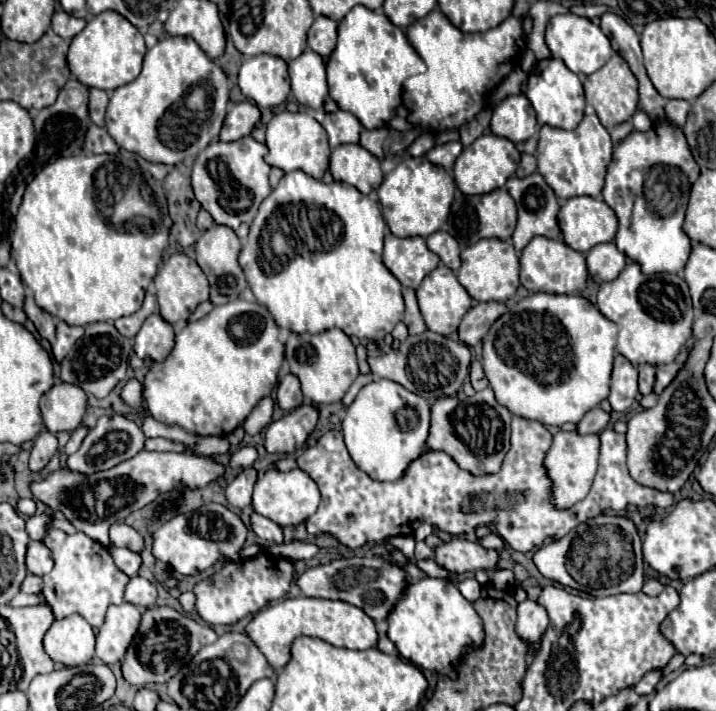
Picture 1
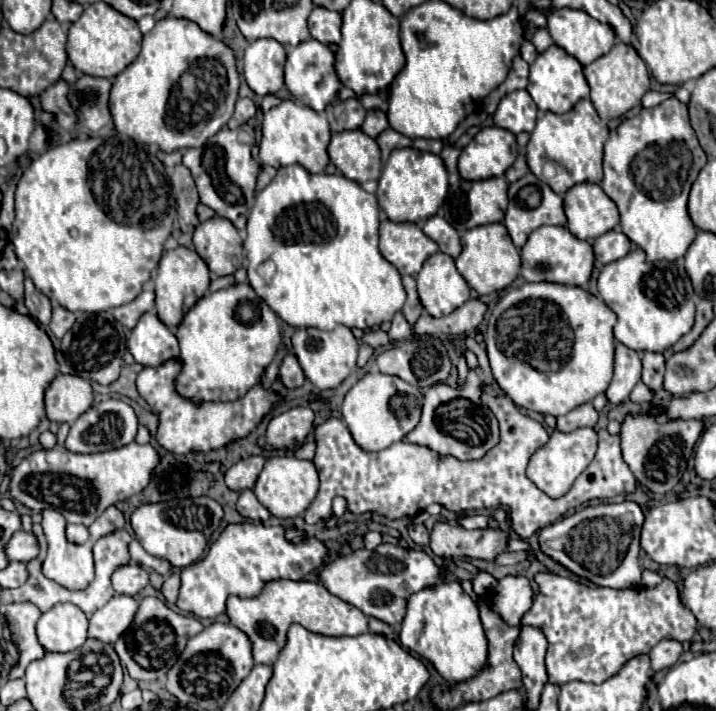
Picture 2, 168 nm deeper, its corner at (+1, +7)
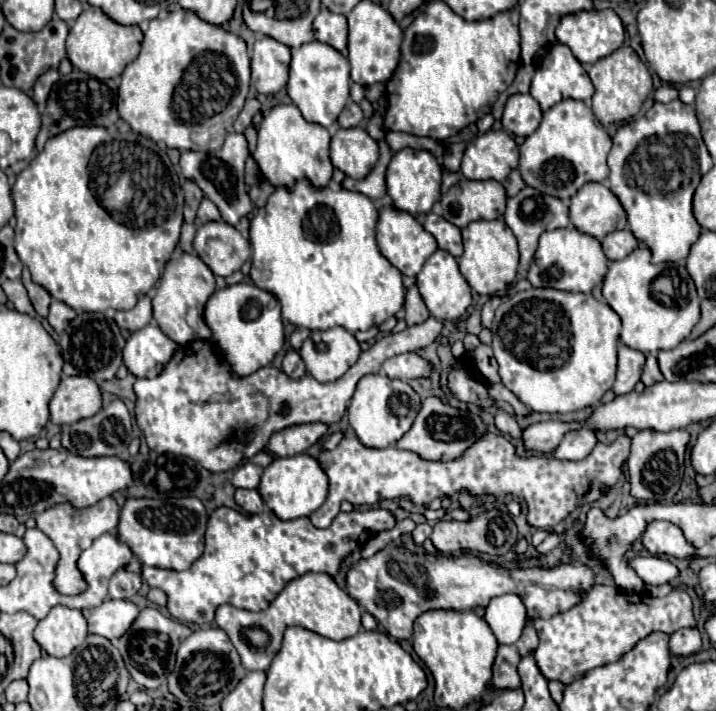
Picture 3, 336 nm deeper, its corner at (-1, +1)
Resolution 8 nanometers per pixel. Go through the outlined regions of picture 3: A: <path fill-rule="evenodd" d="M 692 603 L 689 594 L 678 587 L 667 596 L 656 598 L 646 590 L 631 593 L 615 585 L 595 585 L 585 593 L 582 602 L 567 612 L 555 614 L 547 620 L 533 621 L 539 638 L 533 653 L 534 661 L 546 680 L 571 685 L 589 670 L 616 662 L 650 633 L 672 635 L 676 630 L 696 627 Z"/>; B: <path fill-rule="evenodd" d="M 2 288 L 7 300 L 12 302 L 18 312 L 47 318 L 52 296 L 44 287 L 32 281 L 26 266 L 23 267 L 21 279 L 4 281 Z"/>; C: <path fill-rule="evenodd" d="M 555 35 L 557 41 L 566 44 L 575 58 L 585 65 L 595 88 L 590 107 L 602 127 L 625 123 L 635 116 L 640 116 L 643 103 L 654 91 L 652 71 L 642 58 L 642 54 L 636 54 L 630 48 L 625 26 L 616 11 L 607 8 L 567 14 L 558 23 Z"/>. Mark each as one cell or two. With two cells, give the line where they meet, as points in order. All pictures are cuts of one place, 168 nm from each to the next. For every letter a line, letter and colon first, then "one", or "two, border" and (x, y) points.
A: one
B: two, border (21, 278), (33, 310), (38, 315)
C: two, border (626, 40), (609, 54), (585, 65)

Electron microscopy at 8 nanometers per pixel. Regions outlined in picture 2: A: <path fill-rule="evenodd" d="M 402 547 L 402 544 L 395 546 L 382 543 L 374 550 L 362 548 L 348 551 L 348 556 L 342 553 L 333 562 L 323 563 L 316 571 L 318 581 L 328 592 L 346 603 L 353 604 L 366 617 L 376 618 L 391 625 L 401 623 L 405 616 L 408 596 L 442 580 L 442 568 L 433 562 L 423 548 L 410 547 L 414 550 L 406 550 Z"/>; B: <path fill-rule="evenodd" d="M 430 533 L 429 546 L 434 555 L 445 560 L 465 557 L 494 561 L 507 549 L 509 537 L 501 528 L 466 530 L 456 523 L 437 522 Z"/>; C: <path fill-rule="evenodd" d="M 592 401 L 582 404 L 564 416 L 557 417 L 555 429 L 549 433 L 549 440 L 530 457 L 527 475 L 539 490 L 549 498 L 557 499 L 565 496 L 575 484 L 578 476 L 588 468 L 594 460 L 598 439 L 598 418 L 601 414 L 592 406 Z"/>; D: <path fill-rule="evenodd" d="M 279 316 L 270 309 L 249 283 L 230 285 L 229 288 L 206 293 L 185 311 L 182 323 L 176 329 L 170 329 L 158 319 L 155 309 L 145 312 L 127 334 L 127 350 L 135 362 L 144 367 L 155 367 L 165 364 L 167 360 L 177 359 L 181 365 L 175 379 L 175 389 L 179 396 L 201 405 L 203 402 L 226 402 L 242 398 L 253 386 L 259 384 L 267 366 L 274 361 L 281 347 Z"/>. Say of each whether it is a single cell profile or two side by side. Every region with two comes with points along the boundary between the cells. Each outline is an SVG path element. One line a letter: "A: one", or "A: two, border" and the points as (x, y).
A: one
B: one
C: two, border (596, 428), (594, 426), (582, 426), (576, 427), (571, 431), (555, 429)
D: two, border (174, 330), (178, 343), (177, 359)

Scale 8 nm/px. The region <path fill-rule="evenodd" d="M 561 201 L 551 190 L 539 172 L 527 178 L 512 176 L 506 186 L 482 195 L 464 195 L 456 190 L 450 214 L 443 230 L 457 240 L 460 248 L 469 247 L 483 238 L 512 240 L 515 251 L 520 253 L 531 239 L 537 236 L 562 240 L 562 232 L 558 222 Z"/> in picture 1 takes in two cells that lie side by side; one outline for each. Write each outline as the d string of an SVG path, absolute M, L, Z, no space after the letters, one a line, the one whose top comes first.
M539 172L532 173L532 175L528 175L527 178L523 179L512 176L506 181L506 188L515 200L518 215L515 230L512 231L510 238L516 252L522 252L522 249L528 245L529 241L537 236L562 240L562 232L558 222L561 201L558 200L554 191L551 190L551 186L547 184L546 179L539 175Z
M506 186L487 192L487 194L471 196L464 195L457 189L443 230L457 240L461 249L469 247L483 238L495 237L510 240L512 231L515 230L517 216L515 200L509 194Z

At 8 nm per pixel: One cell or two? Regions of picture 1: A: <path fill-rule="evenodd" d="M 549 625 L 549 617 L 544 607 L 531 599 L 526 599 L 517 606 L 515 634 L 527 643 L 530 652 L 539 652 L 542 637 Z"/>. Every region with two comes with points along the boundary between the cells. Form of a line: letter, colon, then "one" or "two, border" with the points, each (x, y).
A: one

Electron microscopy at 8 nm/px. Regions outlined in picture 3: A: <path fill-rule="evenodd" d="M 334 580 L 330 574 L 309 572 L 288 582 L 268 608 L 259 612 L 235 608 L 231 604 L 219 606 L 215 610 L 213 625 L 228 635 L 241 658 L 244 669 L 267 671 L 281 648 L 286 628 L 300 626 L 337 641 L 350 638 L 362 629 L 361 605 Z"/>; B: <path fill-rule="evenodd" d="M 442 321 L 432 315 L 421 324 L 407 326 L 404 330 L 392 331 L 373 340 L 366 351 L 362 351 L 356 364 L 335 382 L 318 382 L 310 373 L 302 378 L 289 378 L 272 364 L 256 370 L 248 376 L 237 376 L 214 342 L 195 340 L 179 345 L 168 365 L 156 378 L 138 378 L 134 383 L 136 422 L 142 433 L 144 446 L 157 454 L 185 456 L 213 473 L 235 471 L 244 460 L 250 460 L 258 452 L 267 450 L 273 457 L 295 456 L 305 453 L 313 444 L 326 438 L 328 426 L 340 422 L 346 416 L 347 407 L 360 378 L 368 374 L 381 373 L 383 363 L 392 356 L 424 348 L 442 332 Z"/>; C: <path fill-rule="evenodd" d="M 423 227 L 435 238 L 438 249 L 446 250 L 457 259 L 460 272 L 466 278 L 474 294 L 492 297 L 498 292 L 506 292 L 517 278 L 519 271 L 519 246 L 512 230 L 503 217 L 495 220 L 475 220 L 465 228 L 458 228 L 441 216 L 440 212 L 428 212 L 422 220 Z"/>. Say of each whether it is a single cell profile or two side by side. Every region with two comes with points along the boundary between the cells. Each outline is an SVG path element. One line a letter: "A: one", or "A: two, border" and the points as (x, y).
A: one
B: two, border (329, 424), (322, 421), (314, 421), (290, 425), (276, 431), (269, 438), (266, 449)
C: two, border (461, 229), (462, 252), (456, 258)

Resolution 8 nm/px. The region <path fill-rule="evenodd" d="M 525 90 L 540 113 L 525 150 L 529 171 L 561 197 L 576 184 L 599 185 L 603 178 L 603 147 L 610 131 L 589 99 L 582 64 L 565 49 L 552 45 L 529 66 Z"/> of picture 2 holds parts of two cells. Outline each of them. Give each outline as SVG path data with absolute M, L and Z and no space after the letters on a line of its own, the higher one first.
M552 45L546 51L539 53L536 61L529 66L529 81L525 90L534 99L540 114L570 112L574 105L583 98L589 97L590 93L582 64L557 45Z
M589 97L580 100L570 112L541 113L525 150L529 171L561 197L576 184L599 185L603 178L603 147L609 133Z

